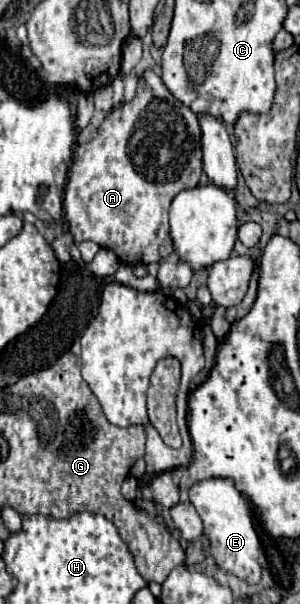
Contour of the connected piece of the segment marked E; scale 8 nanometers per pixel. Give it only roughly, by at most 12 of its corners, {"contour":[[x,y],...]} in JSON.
{"contour":[[232,478],[188,490],[218,566],[260,580],[260,540]]}

